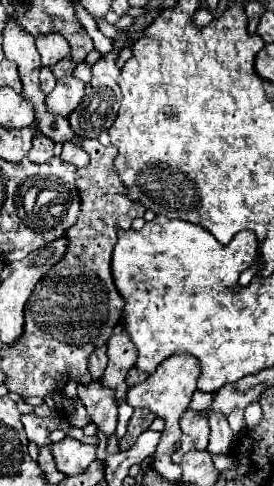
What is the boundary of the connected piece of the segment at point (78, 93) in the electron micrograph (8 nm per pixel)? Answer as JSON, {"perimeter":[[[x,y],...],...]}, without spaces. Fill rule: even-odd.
{"perimeter":[[[62,77],[58,79],[54,91],[46,97],[46,107],[52,111],[52,115],[64,115],[68,117],[72,109],[80,105],[84,99],[84,83],[78,81],[76,77]]]}

